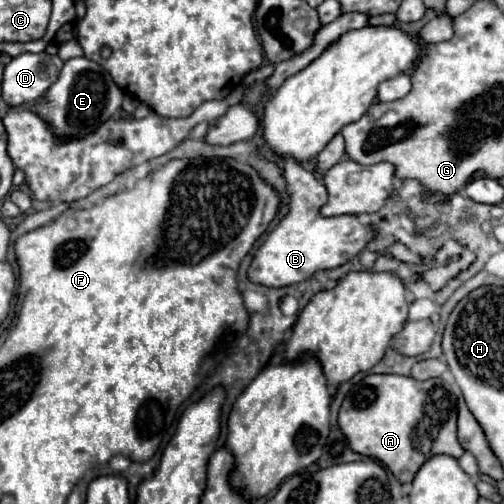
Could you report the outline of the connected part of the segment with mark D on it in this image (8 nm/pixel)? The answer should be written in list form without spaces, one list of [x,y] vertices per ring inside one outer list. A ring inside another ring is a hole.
[[[45,52],[21,54],[5,66],[1,98],[11,108],[33,104],[57,80],[61,68],[63,60],[59,56],[51,56]]]

